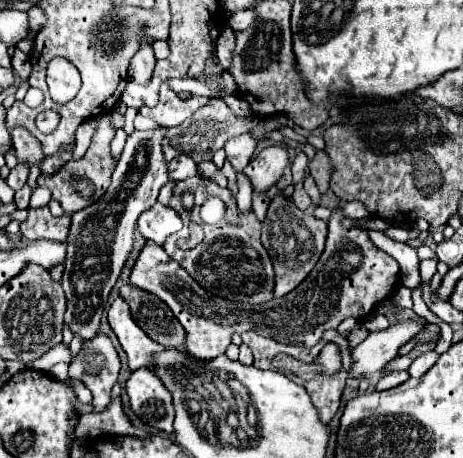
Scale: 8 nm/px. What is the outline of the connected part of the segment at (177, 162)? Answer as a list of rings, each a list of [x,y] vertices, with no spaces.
[[[178,155],[170,161],[170,179],[182,181],[182,179],[188,179],[192,175],[198,175],[198,167],[188,155]]]

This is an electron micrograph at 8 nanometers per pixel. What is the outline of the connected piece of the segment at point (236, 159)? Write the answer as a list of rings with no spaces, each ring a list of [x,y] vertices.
[[[252,133],[236,135],[234,139],[226,141],[224,151],[228,161],[234,165],[234,169],[244,169],[256,151],[256,139],[252,137]]]

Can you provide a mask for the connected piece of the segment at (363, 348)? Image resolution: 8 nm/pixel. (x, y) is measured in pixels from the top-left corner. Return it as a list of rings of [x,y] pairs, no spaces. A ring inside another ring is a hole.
[[[406,319],[390,325],[388,329],[370,333],[360,345],[352,349],[352,377],[368,377],[374,371],[380,371],[398,357],[398,351],[404,343],[408,343],[414,335],[418,335],[424,327],[426,319]]]

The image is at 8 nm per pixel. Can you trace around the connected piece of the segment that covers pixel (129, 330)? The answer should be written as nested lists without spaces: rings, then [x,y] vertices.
[[[116,297],[114,303],[108,309],[108,323],[112,331],[116,333],[122,349],[128,355],[128,365],[130,369],[140,369],[140,367],[152,367],[152,353],[162,351],[164,347],[152,341],[132,319],[130,307],[124,303],[122,297]]]

